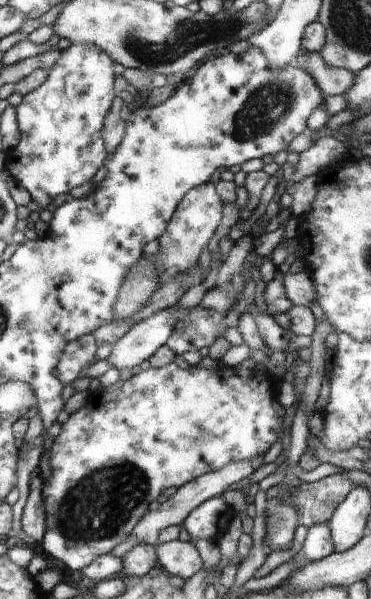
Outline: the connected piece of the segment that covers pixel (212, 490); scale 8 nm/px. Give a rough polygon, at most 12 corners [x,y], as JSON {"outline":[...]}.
{"outline":[[228,462],[178,488],[139,521],[130,540],[155,547],[158,534],[261,466]]}

